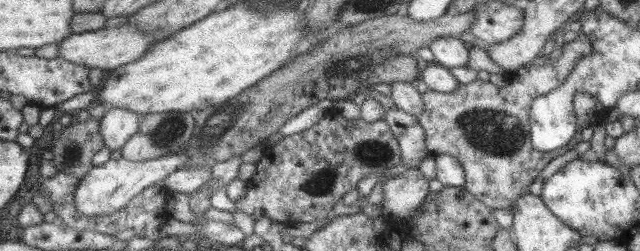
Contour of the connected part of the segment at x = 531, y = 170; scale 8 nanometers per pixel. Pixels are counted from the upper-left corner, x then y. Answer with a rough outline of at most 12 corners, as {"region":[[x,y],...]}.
{"region":[[578,32],[559,58],[495,89],[476,78],[426,90],[430,155],[507,209],[555,156],[531,146],[529,107],[590,53]]}

